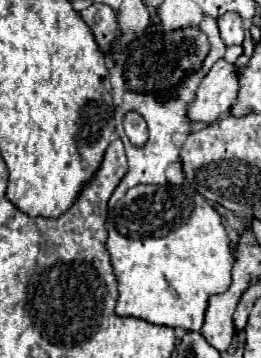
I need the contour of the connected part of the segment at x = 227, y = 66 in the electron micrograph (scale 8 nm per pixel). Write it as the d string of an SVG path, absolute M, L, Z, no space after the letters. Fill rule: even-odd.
M224 59L216 61L208 75L200 81L194 101L188 105L188 121L212 123L232 107L238 91L236 67Z

